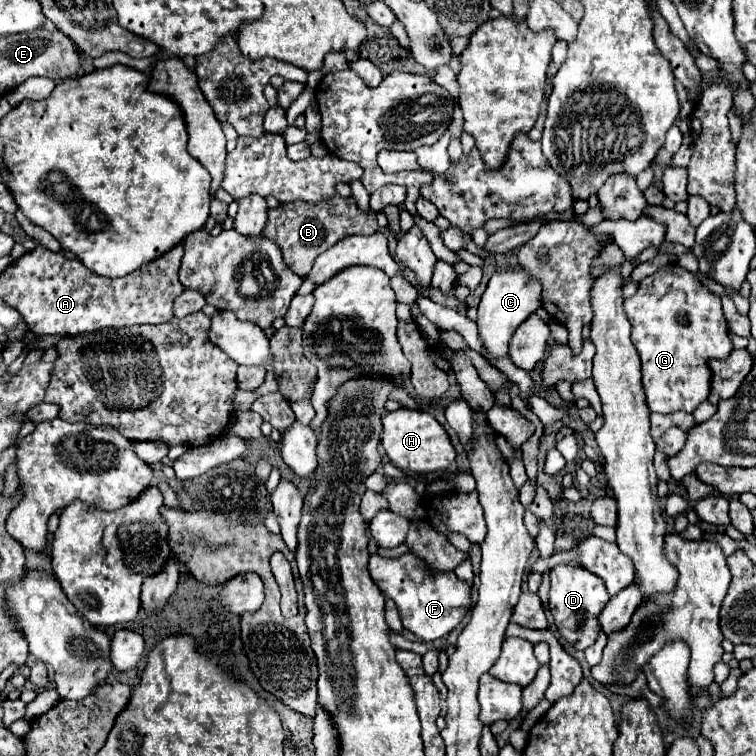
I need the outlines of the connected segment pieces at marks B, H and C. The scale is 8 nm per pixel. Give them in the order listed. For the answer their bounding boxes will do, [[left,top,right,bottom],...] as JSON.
[[264,196,378,276],[382,408,456,474],[476,266,542,358]]

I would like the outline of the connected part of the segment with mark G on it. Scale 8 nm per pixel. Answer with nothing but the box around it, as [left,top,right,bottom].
[624,264,732,414]

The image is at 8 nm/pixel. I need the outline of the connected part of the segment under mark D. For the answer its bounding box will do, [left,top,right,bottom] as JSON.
[550,564,608,650]

